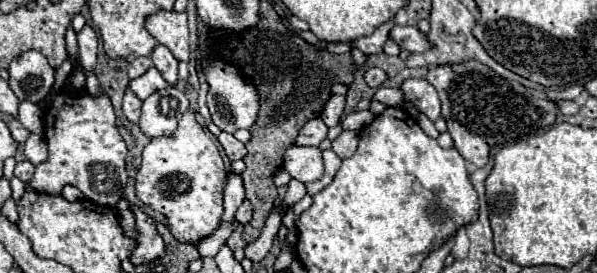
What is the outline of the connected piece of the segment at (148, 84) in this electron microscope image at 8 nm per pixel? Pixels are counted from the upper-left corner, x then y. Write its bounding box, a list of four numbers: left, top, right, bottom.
[128,67,168,99]

